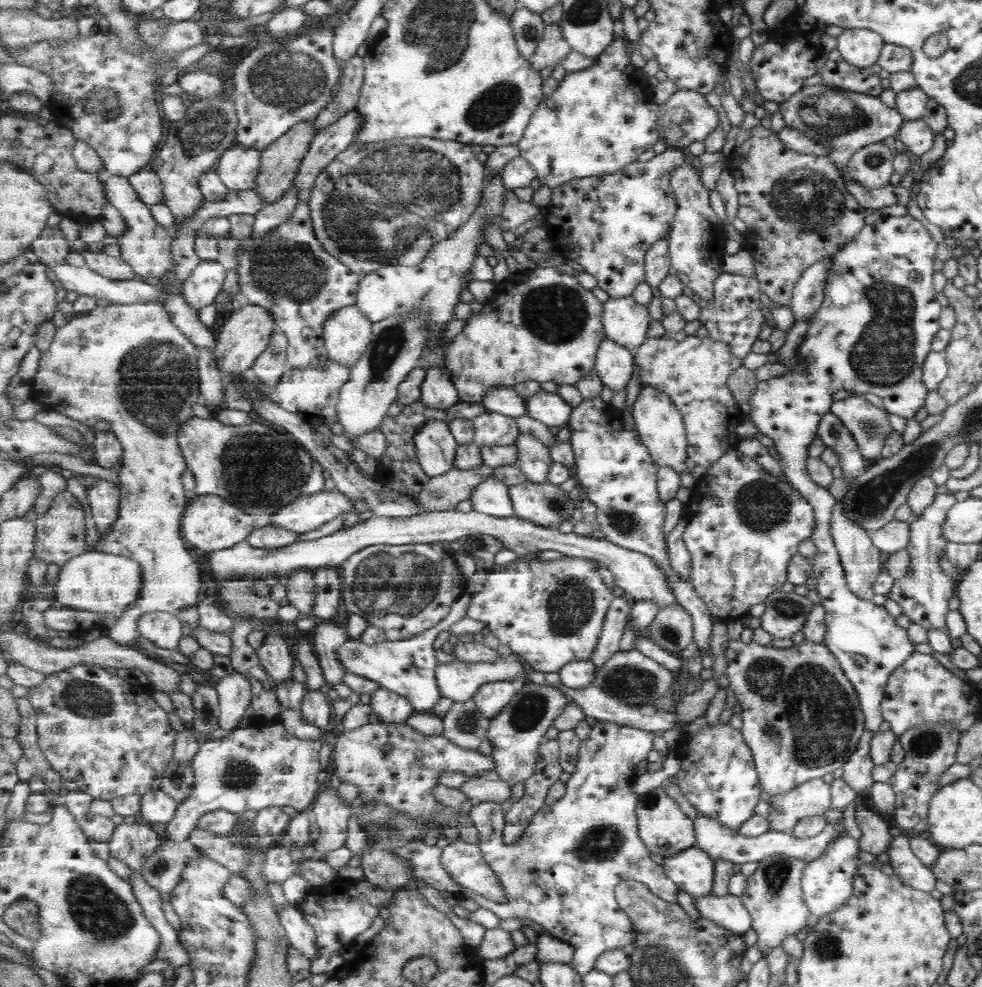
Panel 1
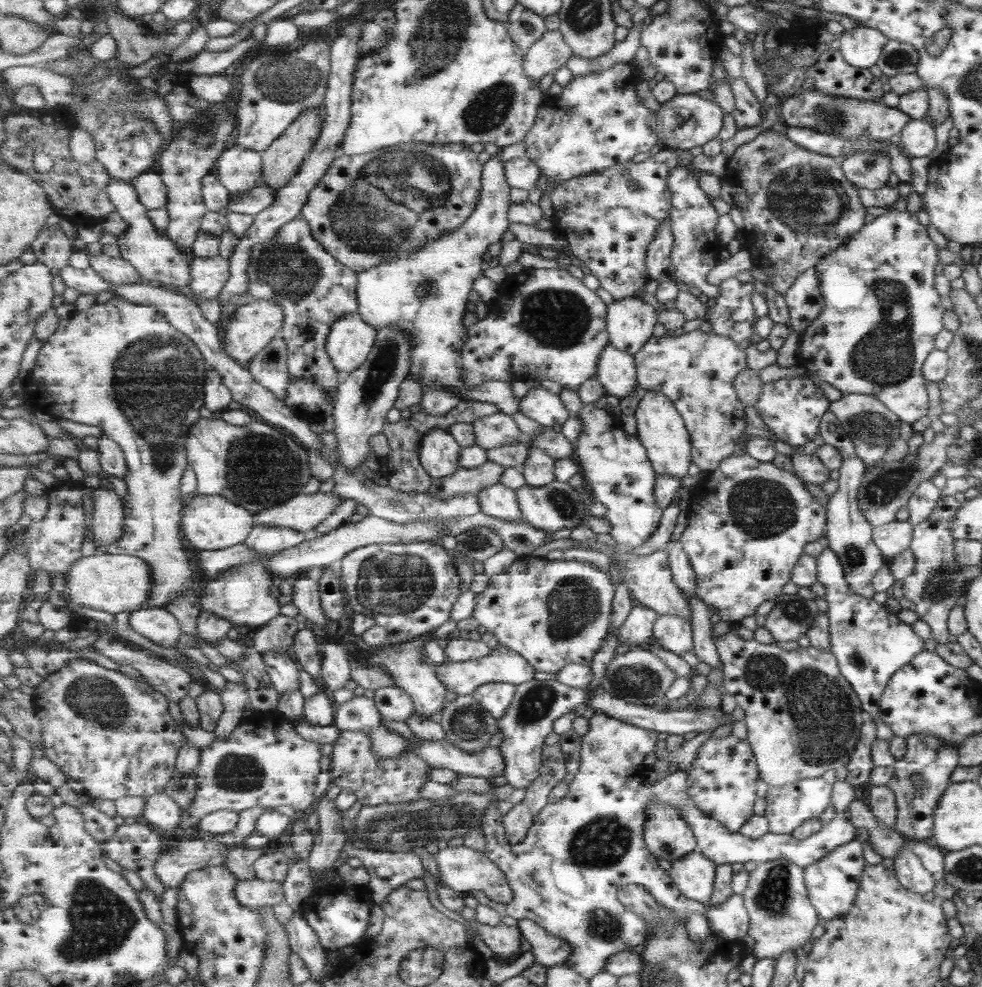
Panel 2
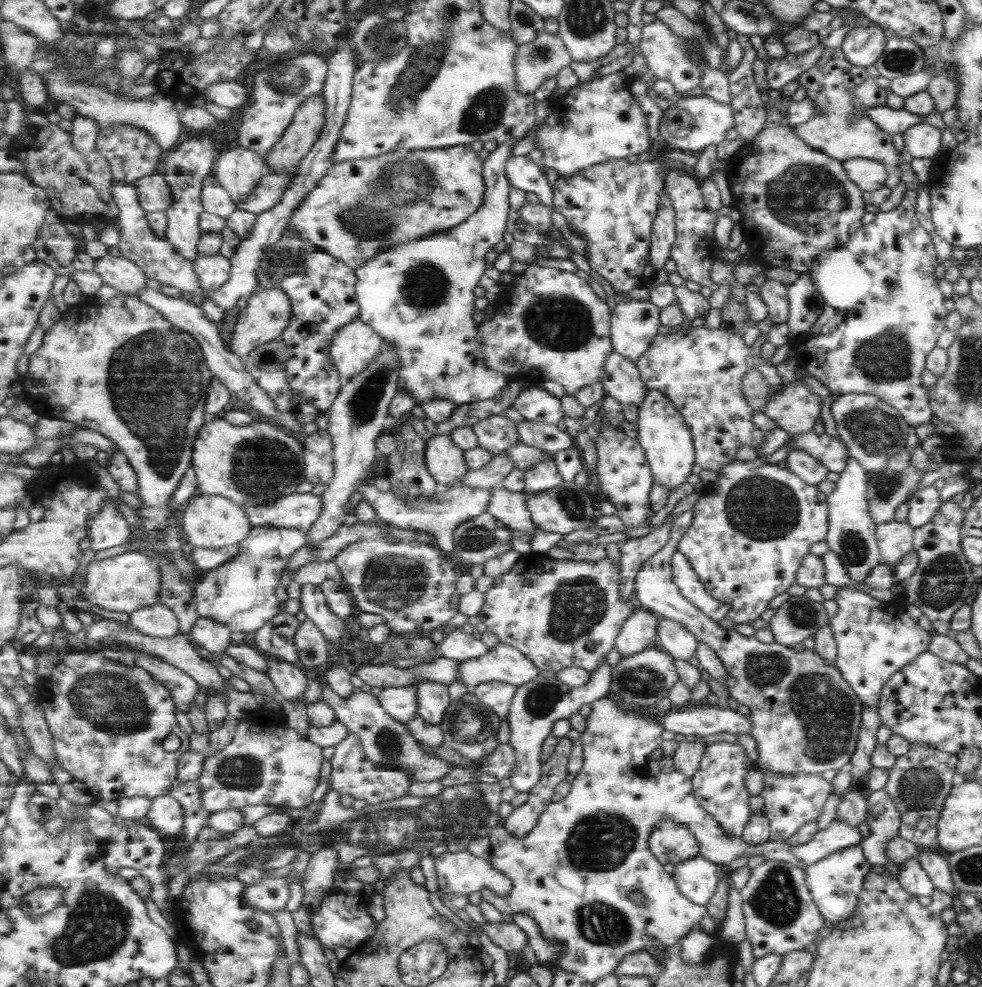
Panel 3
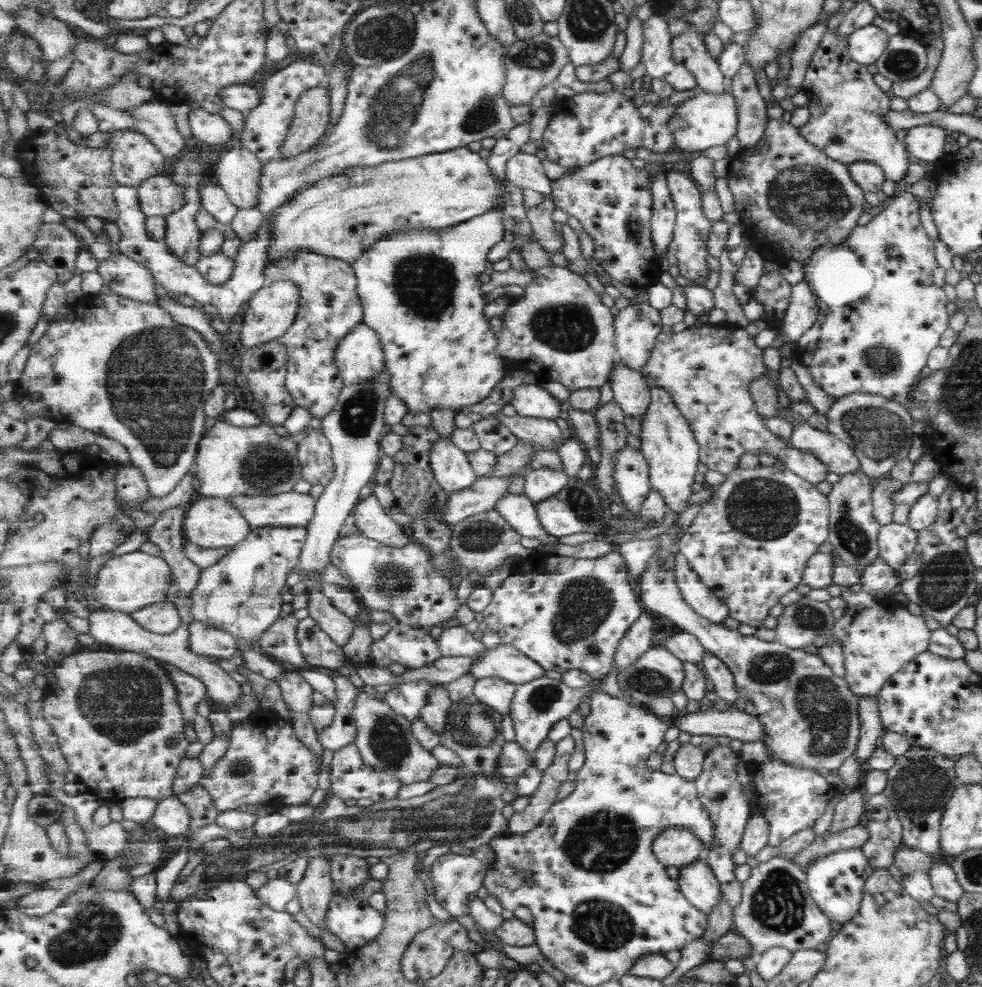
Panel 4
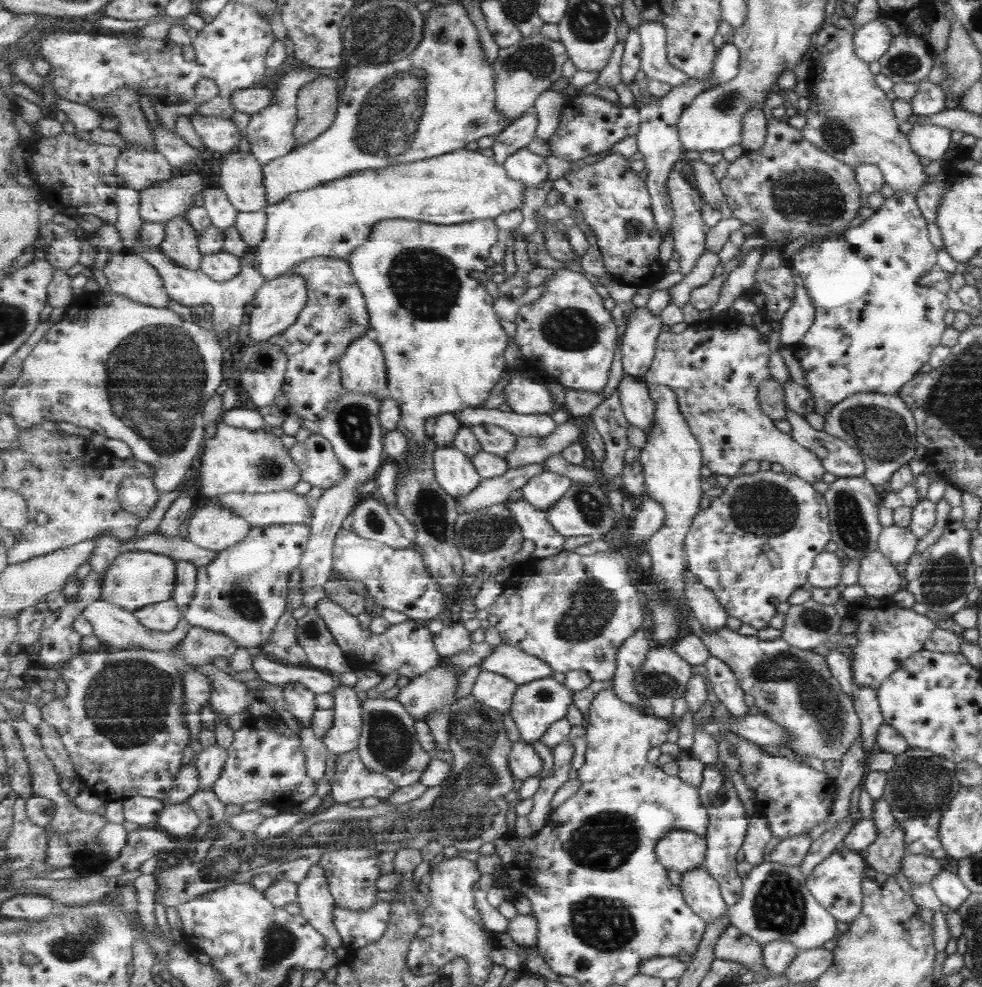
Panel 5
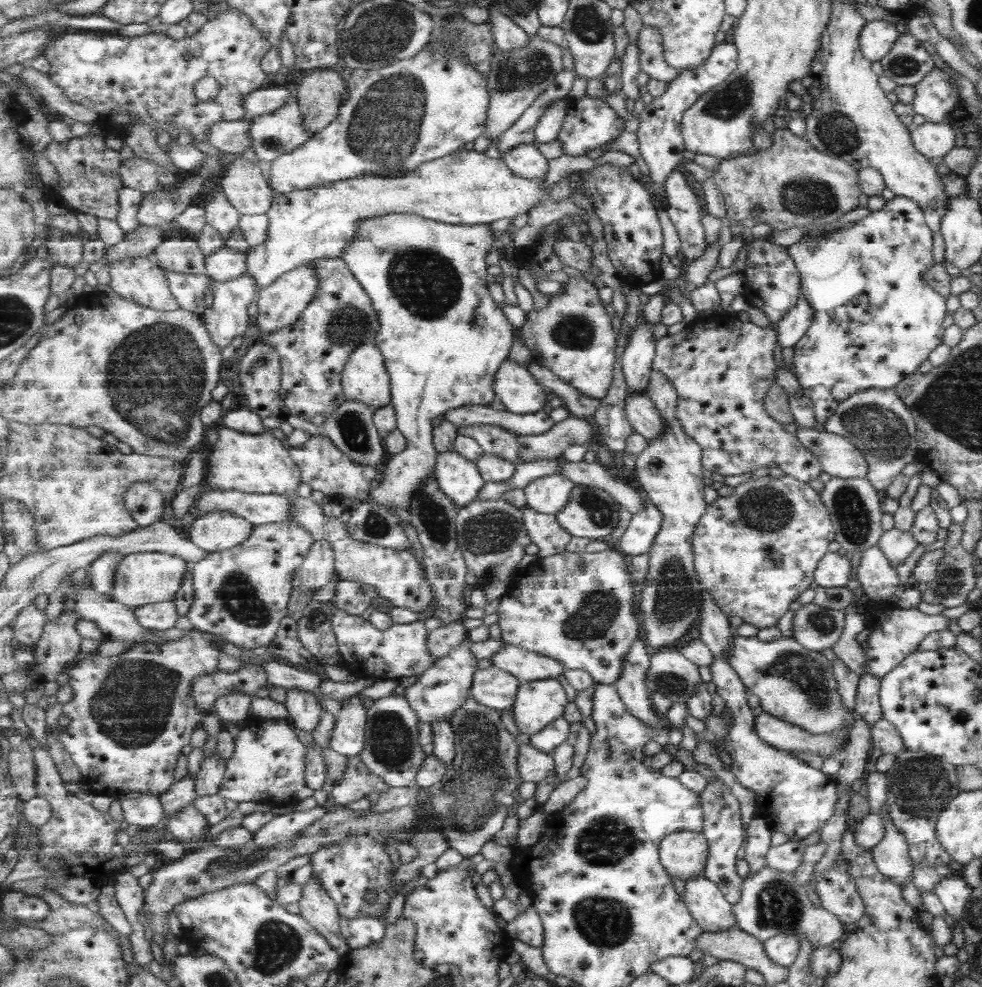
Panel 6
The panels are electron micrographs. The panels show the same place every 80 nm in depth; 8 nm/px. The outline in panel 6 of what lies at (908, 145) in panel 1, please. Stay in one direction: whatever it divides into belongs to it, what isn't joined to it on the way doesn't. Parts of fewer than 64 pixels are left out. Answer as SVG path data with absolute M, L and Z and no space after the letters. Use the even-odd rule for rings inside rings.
M947 122L924 123L909 130L910 141L914 149L925 158L942 158L942 156L953 148L953 136L956 129Z

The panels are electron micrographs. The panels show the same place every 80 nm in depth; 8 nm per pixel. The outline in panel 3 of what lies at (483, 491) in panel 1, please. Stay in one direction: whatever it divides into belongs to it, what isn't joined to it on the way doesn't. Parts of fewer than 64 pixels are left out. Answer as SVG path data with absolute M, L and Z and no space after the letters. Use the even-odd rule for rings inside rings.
M503 484L492 488L489 513L509 526L511 530L534 536L538 529L533 523L533 513L527 508L527 493L513 492Z

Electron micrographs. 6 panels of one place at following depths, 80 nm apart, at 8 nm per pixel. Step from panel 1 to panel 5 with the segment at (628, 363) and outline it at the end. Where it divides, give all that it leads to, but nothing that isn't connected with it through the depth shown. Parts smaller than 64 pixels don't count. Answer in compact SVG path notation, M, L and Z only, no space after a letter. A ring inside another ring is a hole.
M624 374L617 388L621 393L621 403L627 421L645 434L651 433L658 416L655 415L655 402L650 396L648 384L637 382L637 379Z

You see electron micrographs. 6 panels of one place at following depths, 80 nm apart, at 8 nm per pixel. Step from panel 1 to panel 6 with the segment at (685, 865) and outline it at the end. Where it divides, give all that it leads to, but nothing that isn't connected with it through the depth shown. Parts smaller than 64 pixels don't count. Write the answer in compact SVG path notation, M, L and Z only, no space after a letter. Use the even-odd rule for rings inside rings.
M704 874L686 882L683 898L691 916L706 932L723 932L739 924L734 906L726 900L718 884Z

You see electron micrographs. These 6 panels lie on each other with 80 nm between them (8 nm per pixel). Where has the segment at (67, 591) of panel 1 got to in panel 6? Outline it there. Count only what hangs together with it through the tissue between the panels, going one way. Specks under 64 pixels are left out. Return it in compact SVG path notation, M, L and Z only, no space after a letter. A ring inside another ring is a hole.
M161 552L128 554L117 567L115 586L108 597L130 609L151 603L174 601L192 566L191 562L183 558Z

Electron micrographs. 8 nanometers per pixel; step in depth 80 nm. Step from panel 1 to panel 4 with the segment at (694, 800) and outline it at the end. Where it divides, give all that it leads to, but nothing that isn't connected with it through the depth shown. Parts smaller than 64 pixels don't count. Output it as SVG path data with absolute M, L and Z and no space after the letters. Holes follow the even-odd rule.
M716 745L706 755L701 774L696 778L698 797L702 799L703 806L709 811L716 830L716 842L709 846L709 852L704 856L704 861L714 870L715 876L720 881L722 896L725 902L733 909L742 902L743 883L735 875L733 851L739 848L743 840L747 823L754 816L751 815L750 800L747 800L743 787L737 780L737 764L740 761L740 752L733 752L730 745Z

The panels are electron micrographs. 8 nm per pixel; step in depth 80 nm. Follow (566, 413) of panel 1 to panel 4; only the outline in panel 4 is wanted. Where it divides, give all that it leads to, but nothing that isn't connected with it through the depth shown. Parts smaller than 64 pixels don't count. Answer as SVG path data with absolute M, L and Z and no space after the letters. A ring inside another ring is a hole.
M531 379L525 385L515 389L513 406L520 416L557 420L561 414L561 403L553 398L545 388L540 388L537 381Z

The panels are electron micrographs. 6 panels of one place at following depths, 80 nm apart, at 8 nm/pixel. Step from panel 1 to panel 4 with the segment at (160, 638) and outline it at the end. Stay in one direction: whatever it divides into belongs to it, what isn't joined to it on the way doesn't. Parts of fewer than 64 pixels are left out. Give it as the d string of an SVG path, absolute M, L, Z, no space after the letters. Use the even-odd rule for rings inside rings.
M169 601L146 606L131 615L141 626L157 634L171 634L182 625L175 604Z

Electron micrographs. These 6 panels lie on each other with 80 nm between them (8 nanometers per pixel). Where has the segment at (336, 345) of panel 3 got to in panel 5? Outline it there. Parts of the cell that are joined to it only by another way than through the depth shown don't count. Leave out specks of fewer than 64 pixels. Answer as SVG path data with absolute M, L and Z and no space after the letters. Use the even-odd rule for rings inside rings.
M373 334L359 337L350 346L341 358L341 367L346 392L373 394L381 402L391 397L386 355Z

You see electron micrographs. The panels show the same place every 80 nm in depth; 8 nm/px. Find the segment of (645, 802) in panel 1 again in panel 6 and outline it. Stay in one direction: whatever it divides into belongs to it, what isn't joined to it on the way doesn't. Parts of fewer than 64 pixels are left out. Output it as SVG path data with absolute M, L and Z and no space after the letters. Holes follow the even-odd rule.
M677 831L668 834L660 846L660 862L671 878L685 883L704 874L709 856L710 846L701 832Z

